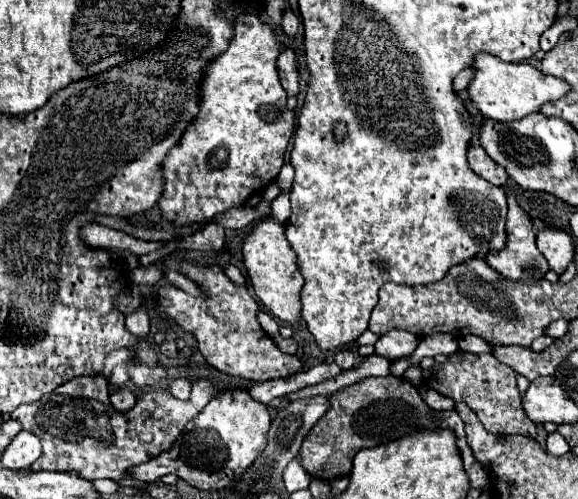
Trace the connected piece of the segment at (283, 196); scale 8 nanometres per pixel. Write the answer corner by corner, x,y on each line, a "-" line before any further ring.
280,193
280,195
272,201
270,217
272,217
274,221
278,221
280,225
286,225
288,217
290,217
290,199
288,199
288,193

